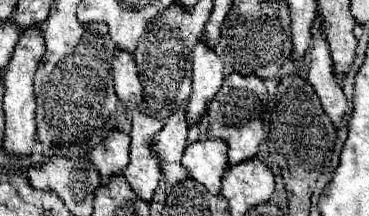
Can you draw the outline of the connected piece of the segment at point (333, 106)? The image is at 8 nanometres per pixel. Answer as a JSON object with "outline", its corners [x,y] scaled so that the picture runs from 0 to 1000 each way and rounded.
{"outline":[[[870,144],[854,153],[832,356],[837,356],[837,384],[848,394],[881,523],[897,542],[908,588],[919,588],[935,542],[940,458],[930,440],[930,412],[919,412],[919,375],[902,347],[902,282],[892,255],[892,208],[881,199],[881,171]]]}

